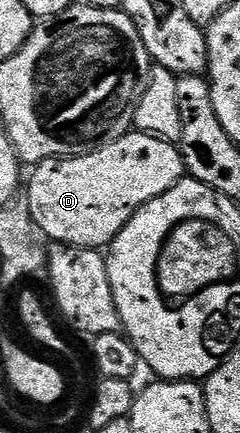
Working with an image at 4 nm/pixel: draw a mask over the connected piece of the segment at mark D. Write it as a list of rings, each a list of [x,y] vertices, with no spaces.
[[[138,131],[129,132],[121,139],[80,157],[45,159],[30,172],[31,182],[25,185],[25,208],[31,215],[34,228],[38,232],[40,229],[45,236],[52,237],[52,242],[60,245],[98,250],[110,246],[141,206],[157,199],[157,195],[165,195],[165,191],[169,191],[185,176],[183,156],[179,154],[178,144]]]

